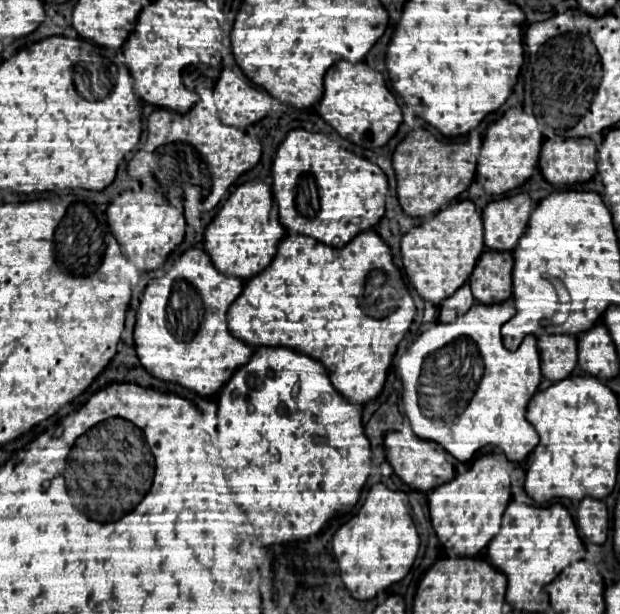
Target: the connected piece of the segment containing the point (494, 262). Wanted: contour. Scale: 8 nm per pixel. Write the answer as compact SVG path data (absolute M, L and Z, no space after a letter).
M486 250L470 276L470 288L478 302L498 304L512 296L512 266L510 252Z

